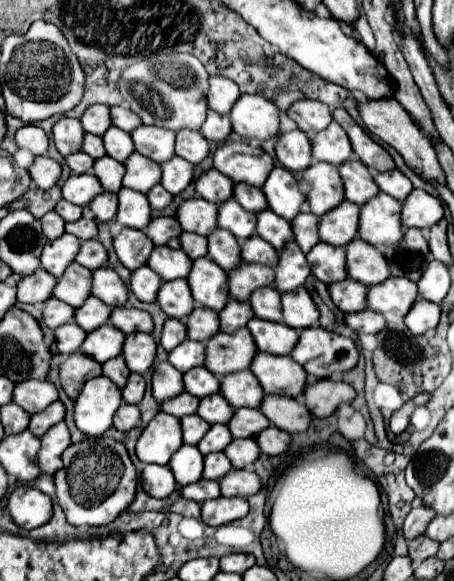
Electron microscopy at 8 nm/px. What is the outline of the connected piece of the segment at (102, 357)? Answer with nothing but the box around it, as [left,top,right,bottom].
[82,324,126,364]

